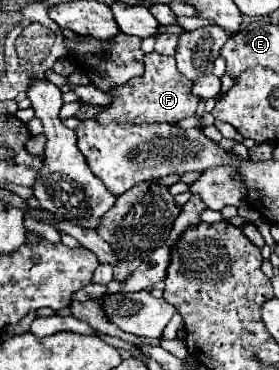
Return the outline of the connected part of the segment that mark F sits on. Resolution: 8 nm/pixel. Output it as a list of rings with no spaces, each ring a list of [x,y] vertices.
[[[147,53],[143,59],[143,75],[129,79],[125,85],[113,87],[113,101],[95,115],[99,125],[107,123],[177,123],[185,117],[191,117],[197,109],[199,97],[191,95],[191,81],[183,77],[175,67],[175,57],[165,57],[159,53]]]

